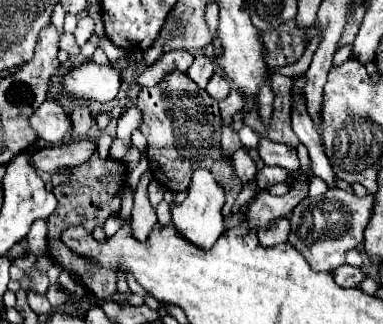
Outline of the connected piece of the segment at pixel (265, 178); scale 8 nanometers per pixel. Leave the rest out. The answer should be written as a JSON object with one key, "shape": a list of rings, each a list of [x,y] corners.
{"shape":[[[263,167],[257,171],[257,187],[269,189],[275,183],[287,181],[287,177],[289,177],[289,171],[281,169],[281,167]]]}

